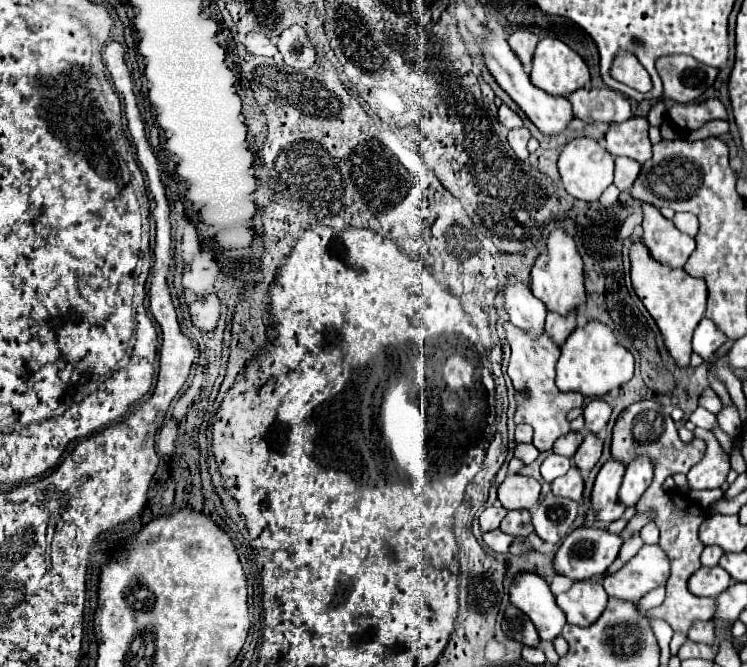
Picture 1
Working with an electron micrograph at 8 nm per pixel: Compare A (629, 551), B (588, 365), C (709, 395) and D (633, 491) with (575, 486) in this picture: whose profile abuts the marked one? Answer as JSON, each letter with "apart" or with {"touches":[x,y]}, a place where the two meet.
{"A":"apart","B":"apart","C":"apart","D":"apart"}

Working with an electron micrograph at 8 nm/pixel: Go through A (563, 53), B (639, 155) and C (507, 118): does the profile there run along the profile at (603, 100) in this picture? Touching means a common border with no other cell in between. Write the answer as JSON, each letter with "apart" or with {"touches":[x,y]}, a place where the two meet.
{"A":{"touches":[576,90]},"B":{"touches":[623,120]},"C":"apart"}

